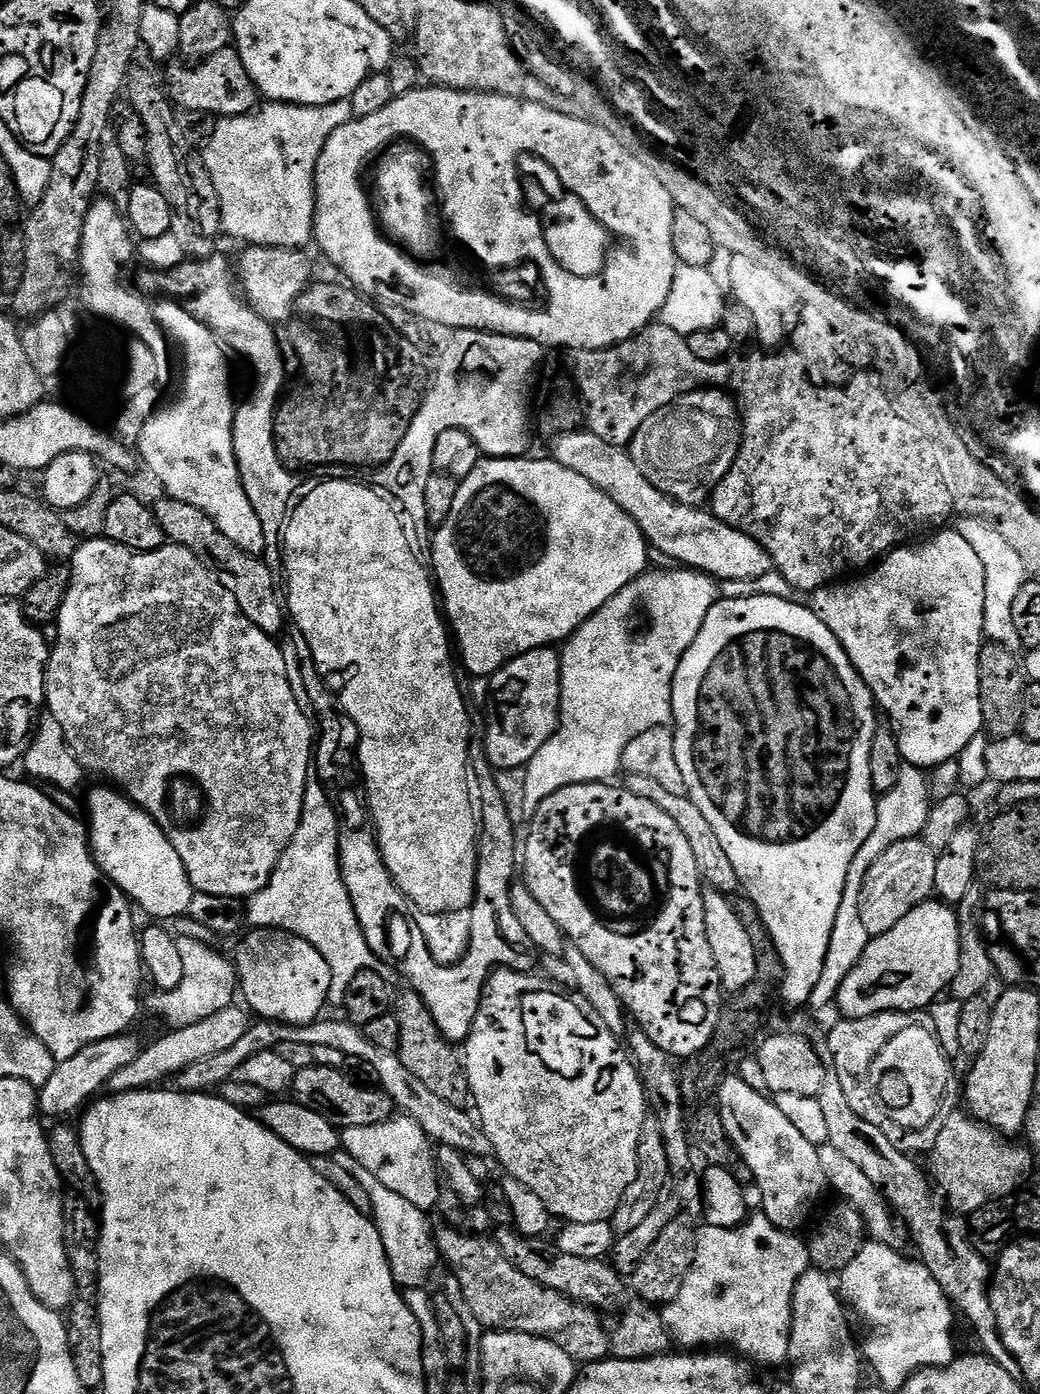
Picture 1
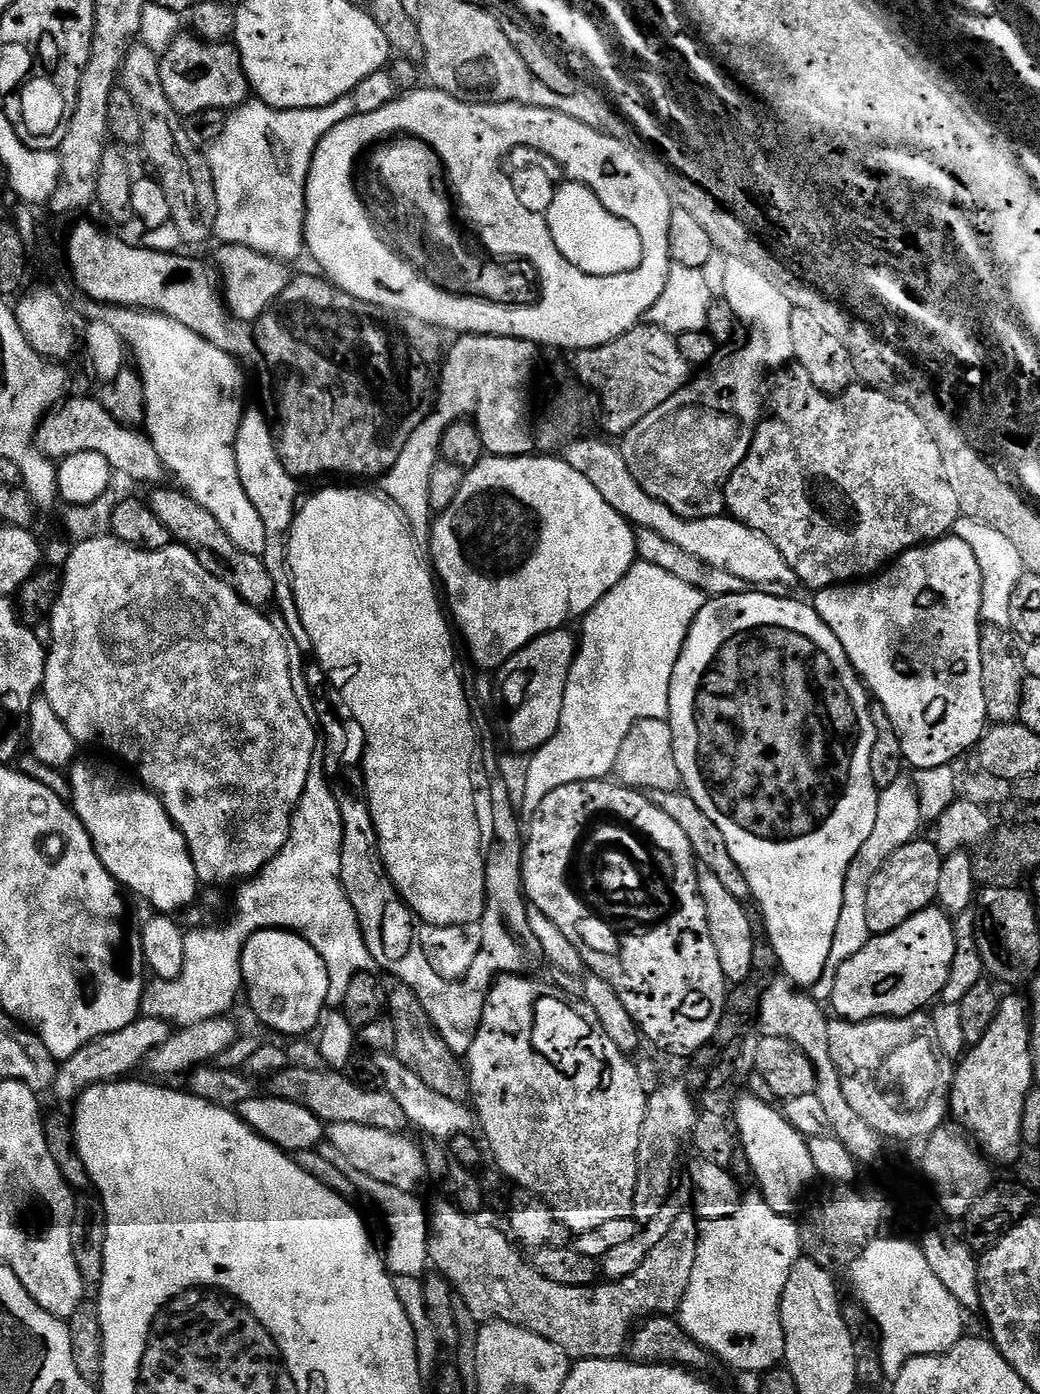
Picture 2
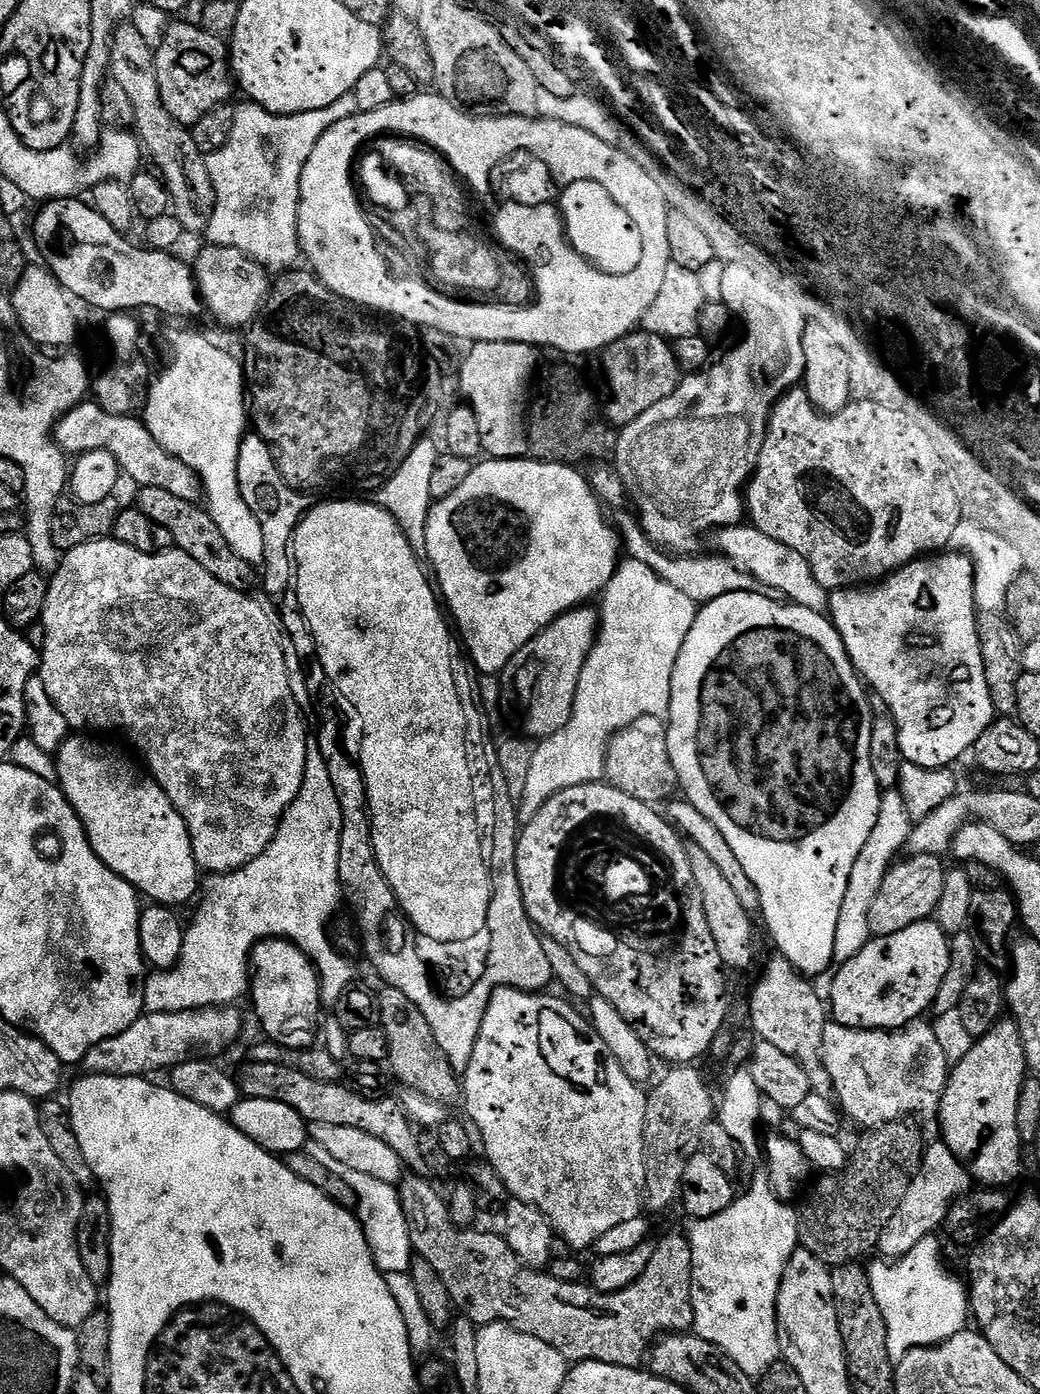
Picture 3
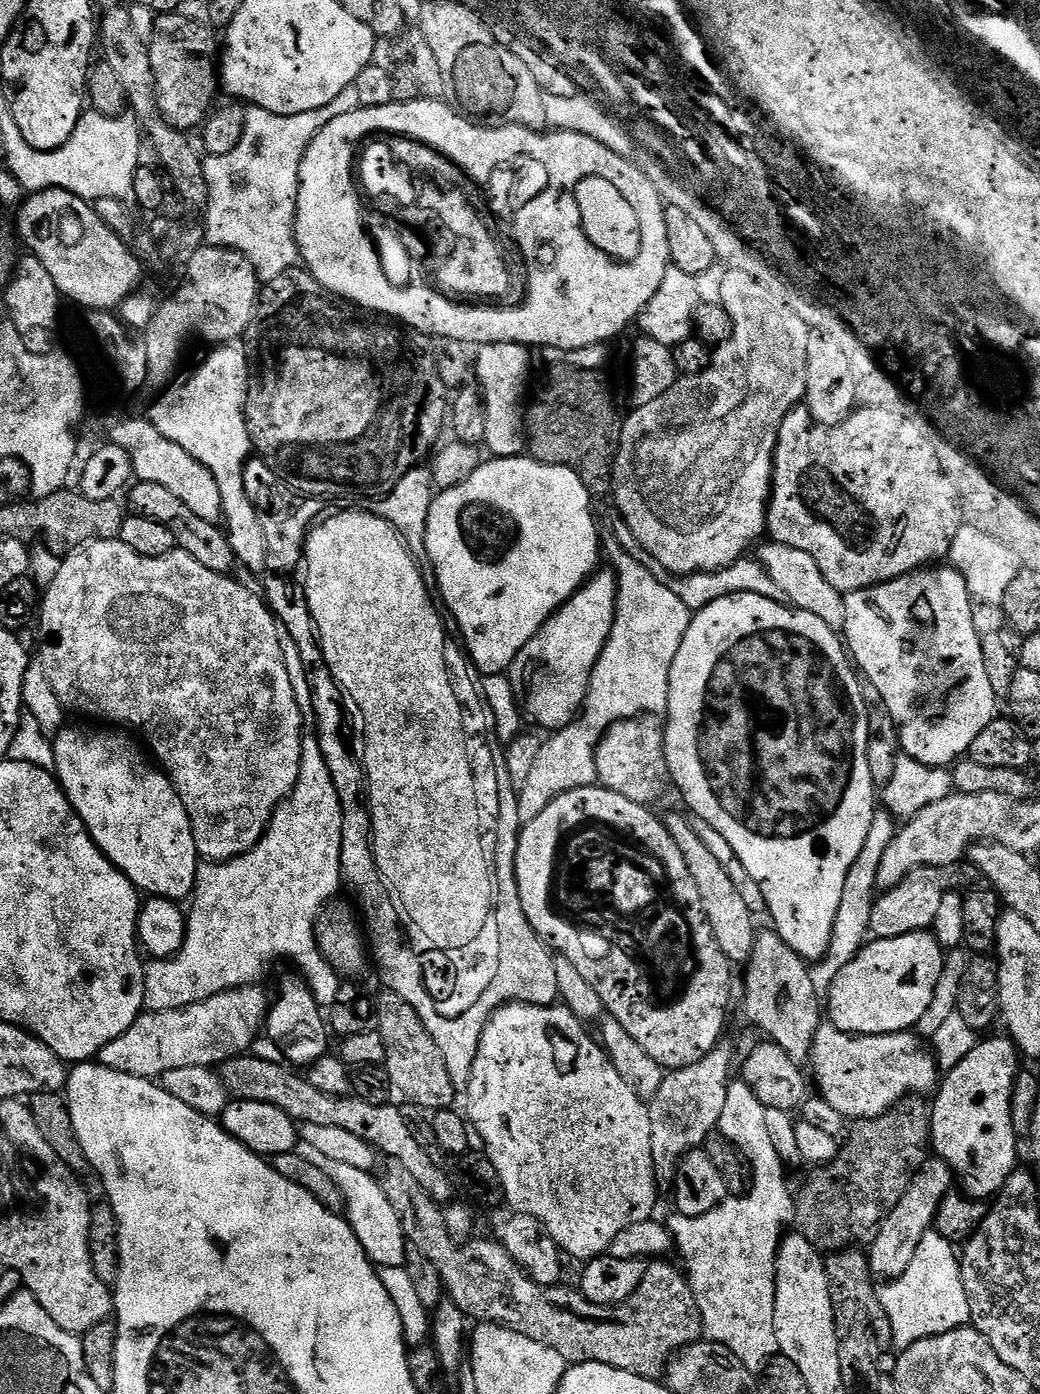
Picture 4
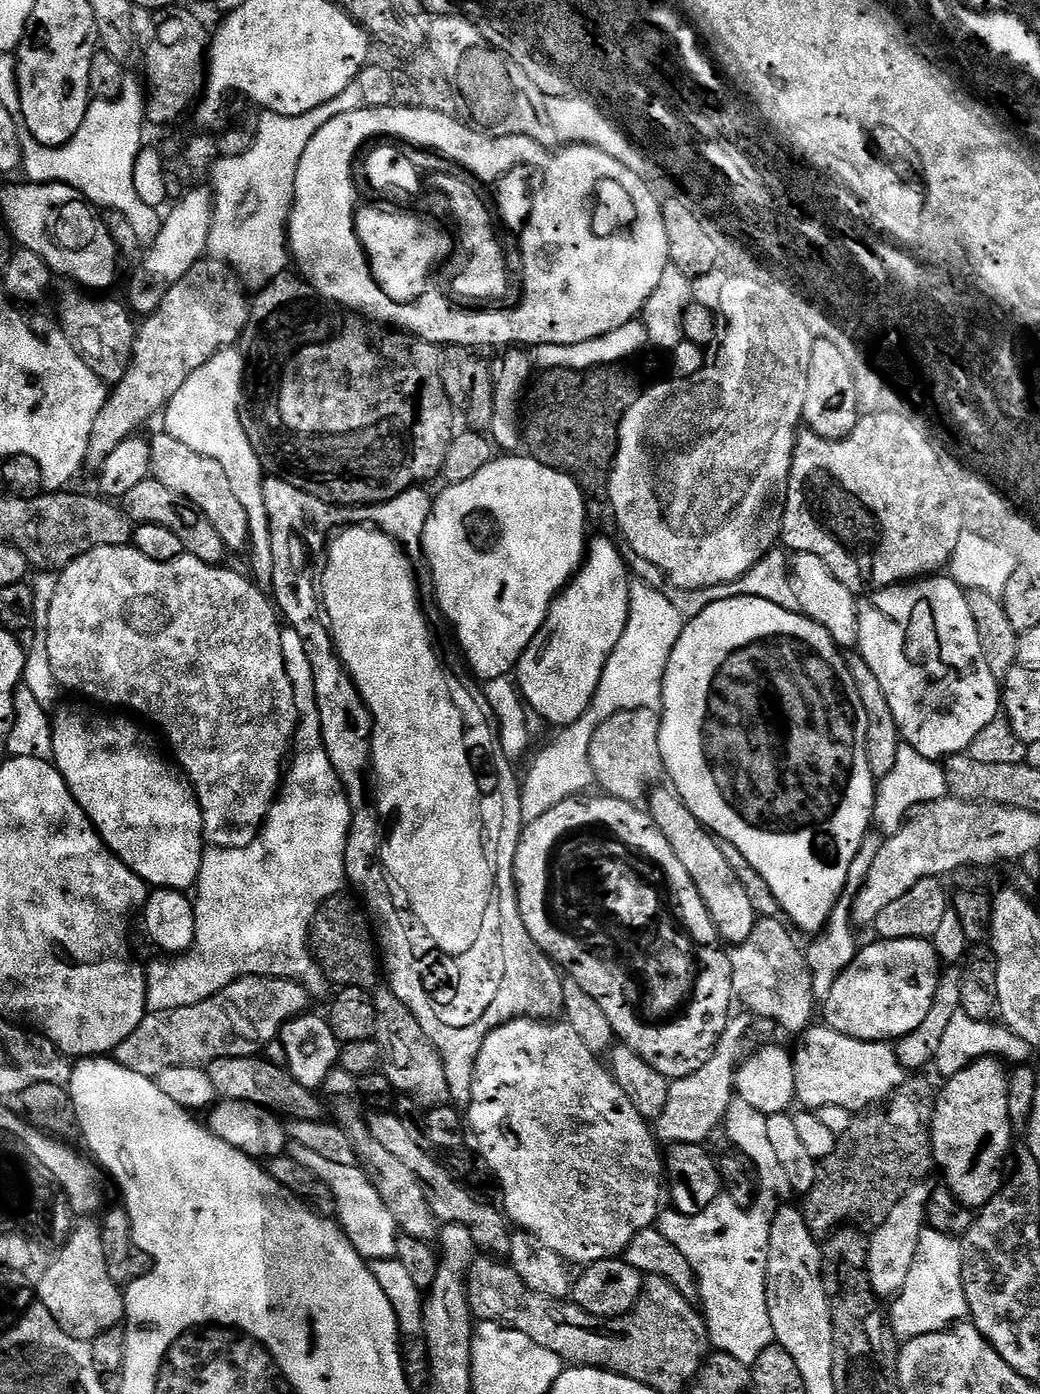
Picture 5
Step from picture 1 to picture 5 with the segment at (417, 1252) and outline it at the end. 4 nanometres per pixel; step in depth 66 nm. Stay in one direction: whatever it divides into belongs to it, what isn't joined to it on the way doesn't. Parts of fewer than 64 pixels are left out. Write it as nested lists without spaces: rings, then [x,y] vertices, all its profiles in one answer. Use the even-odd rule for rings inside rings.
[[[289,1143],[286,1152],[294,1158],[294,1162],[302,1162],[306,1170],[314,1170],[314,1174],[318,1174],[318,1178],[322,1178],[322,1182],[330,1186],[335,1219],[360,1256],[369,1262],[390,1260],[395,1257],[398,1225],[394,1222],[394,1214],[390,1214],[390,1210],[386,1208],[386,1202],[382,1202],[382,1194],[378,1194],[378,1190],[372,1185],[363,1168],[356,1164],[341,1166],[338,1162],[329,1162],[315,1150],[293,1143]]]

